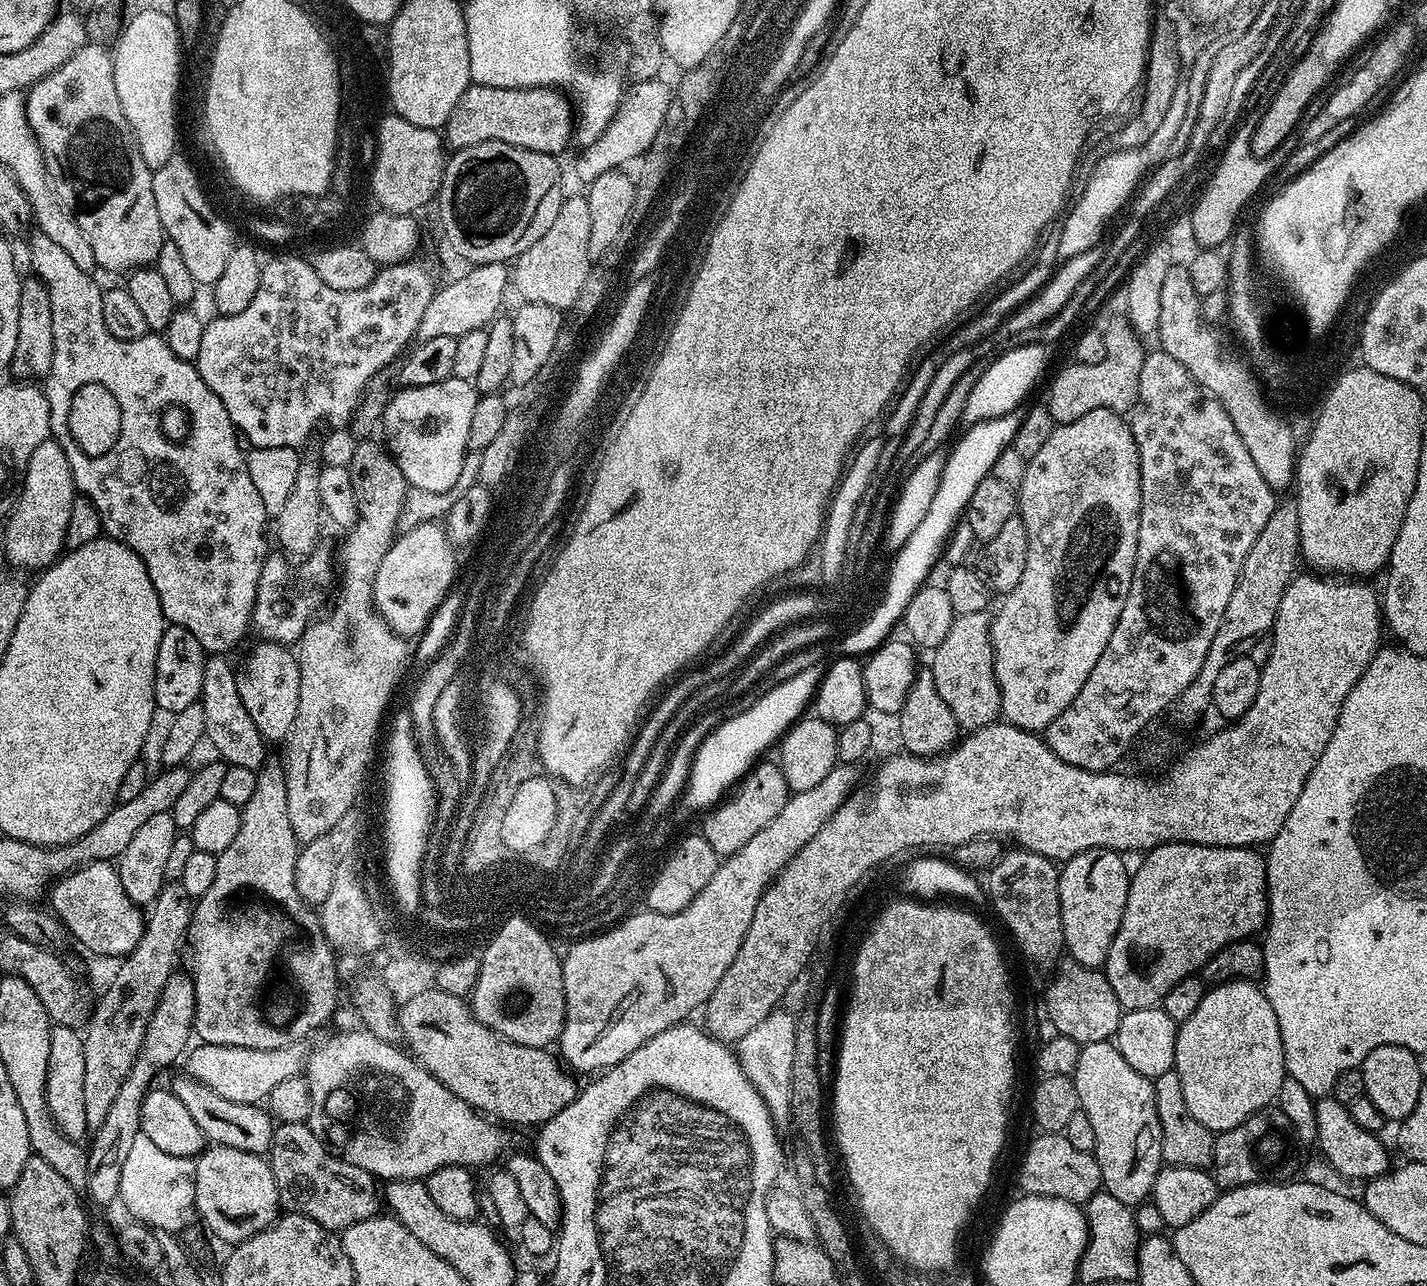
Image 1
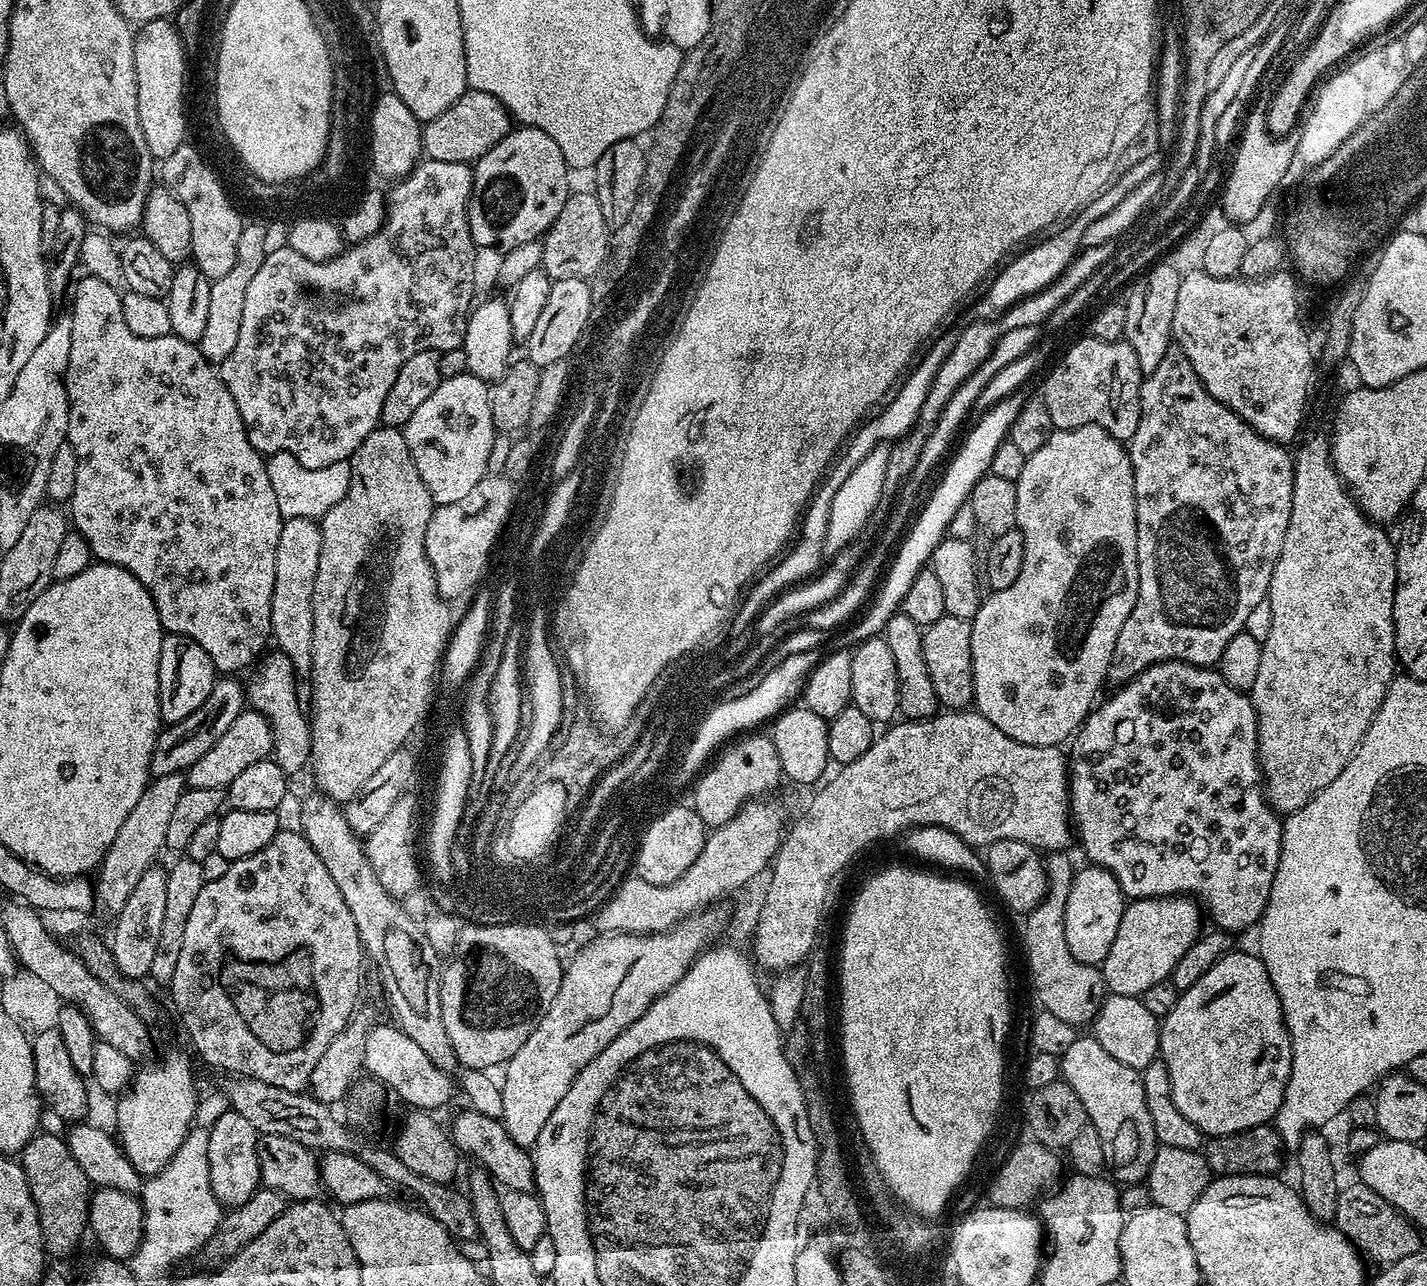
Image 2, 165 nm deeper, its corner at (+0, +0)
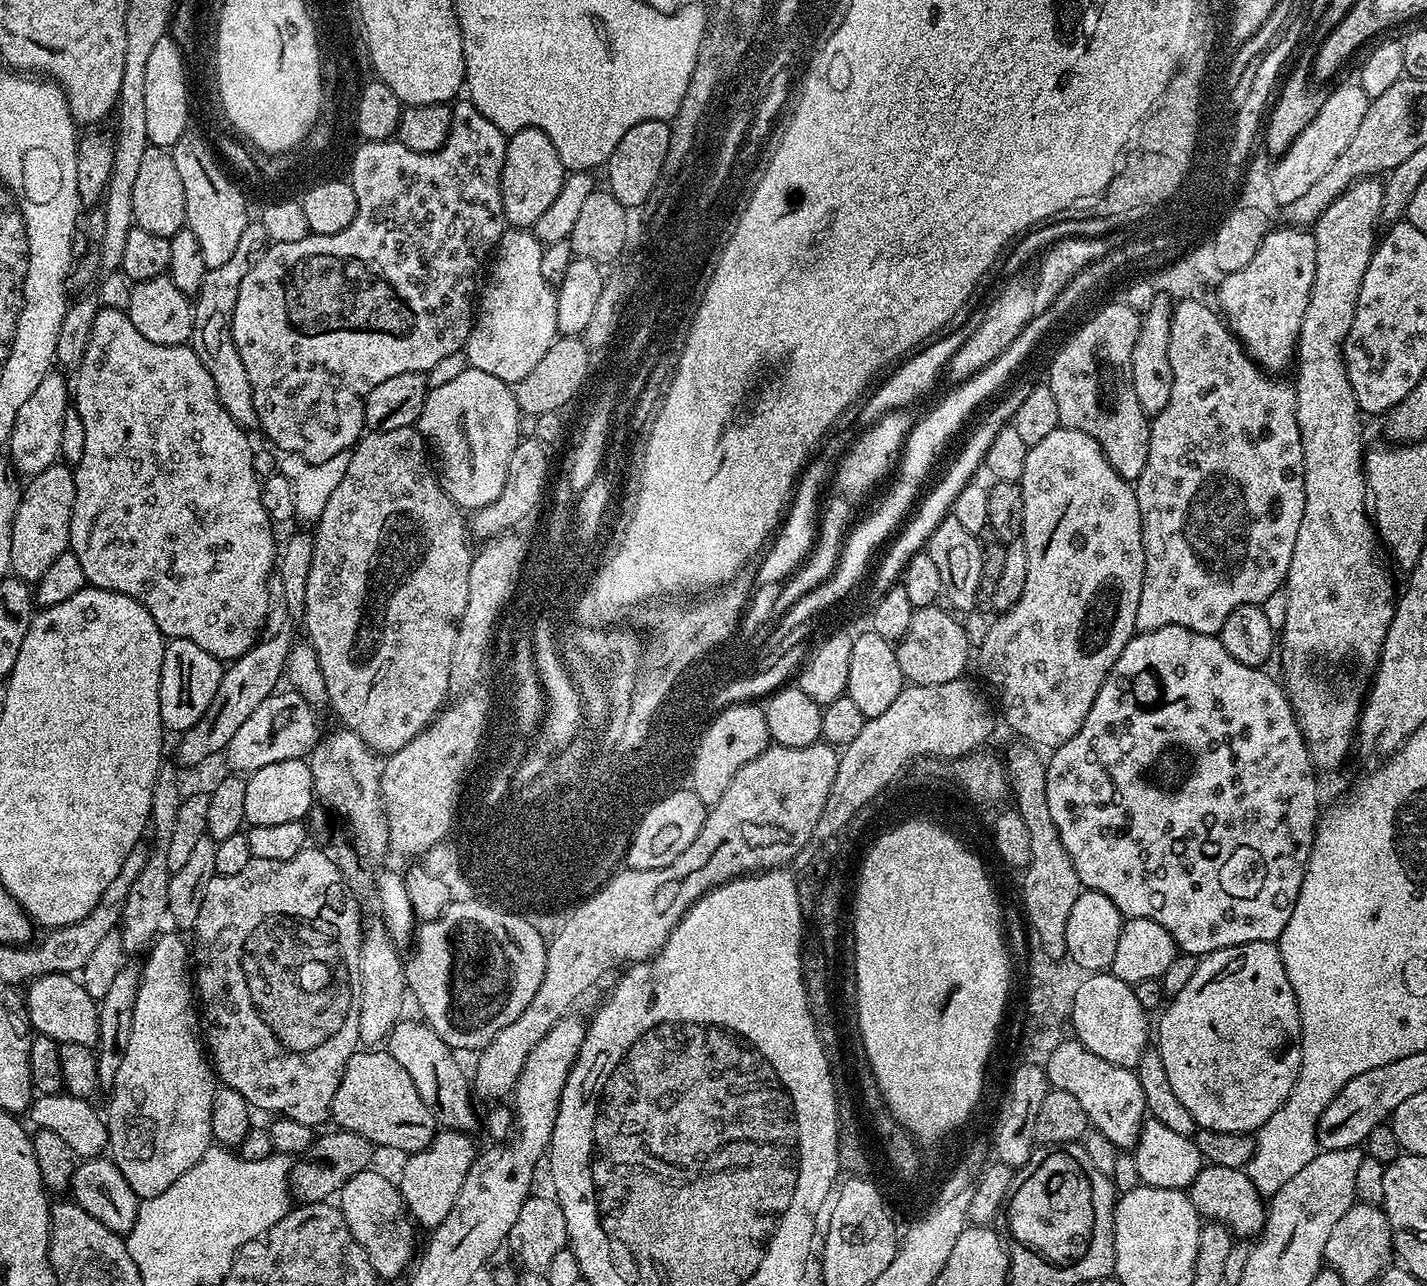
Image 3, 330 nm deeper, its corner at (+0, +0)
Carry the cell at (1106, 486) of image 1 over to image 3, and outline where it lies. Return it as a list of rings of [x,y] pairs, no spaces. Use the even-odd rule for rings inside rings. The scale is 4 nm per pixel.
[[[1059,427],[1042,438],[1042,442],[1031,445],[1026,454],[1026,470],[1022,470],[1022,478],[1018,481],[1022,490],[1022,506],[1024,507],[1024,531],[1022,539],[1026,546],[1026,586],[1022,590],[1022,598],[1008,612],[1001,612],[996,621],[988,628],[984,641],[980,644],[980,660],[984,663],[984,676],[996,687],[1000,695],[1000,708],[1004,711],[1004,720],[1012,732],[1017,732],[1021,741],[1027,742],[1037,749],[1055,750],[1064,744],[1086,722],[1086,714],[1090,714],[1090,706],[1094,706],[1094,698],[1098,698],[1098,690],[1106,682],[1114,662],[1126,650],[1132,637],[1137,635],[1136,619],[1138,618],[1138,598],[1142,598],[1144,585],[1144,527],[1138,510],[1138,498],[1135,487],[1124,480],[1110,466],[1102,446],[1090,438],[1090,434],[1082,434],[1082,430]]]

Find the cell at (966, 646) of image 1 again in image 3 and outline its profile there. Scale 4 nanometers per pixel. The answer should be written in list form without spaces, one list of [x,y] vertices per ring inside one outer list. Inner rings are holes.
[[[940,607],[917,608],[910,630],[906,630],[904,637],[895,645],[898,666],[902,666],[902,674],[909,685],[936,686],[938,683],[954,682],[961,679],[968,668],[968,632],[947,607]]]

